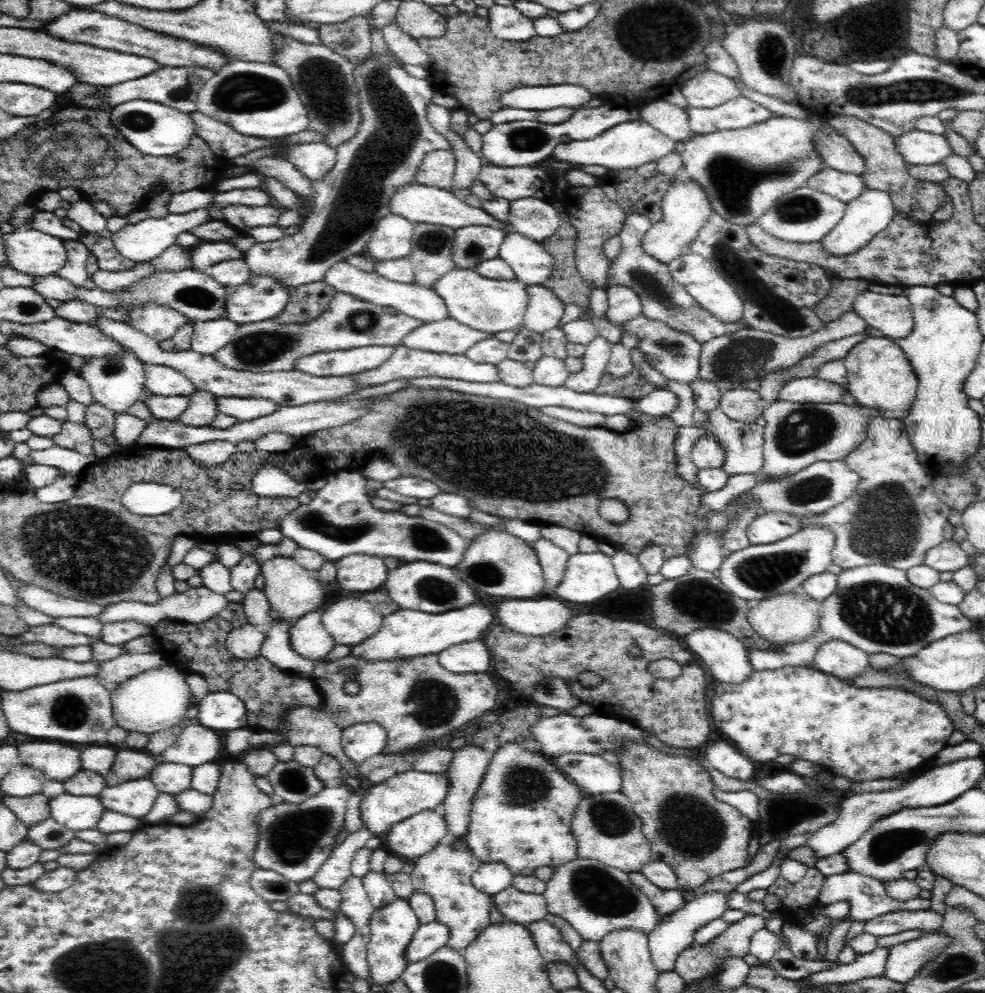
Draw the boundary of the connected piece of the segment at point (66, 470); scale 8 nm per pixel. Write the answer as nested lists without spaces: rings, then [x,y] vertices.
[[[54,444],[46,450],[32,451],[29,459],[21,463],[24,469],[28,464],[46,464],[55,466],[62,475],[80,476],[95,461],[94,457],[84,457],[76,451]]]

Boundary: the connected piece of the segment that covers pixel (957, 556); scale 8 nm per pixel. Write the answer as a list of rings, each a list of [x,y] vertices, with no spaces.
[[[944,541],[936,546],[930,548],[925,555],[923,564],[929,568],[936,570],[938,573],[942,572],[956,572],[967,566],[968,555],[963,551],[956,541]]]

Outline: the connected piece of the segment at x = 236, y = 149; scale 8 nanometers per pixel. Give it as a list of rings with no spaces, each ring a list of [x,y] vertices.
[[[198,109],[188,113],[194,123],[195,132],[208,143],[214,154],[231,161],[237,155],[244,155],[256,150],[271,150],[273,154],[268,158],[287,160],[290,150],[296,145],[288,143],[288,137],[258,138],[244,136],[236,132],[229,124],[220,122],[202,114]]]

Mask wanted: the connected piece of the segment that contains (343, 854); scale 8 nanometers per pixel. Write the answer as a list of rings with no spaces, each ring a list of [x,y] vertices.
[[[363,826],[354,834],[349,834],[344,841],[336,846],[332,854],[311,878],[320,890],[336,891],[346,882],[346,878],[351,875],[351,862],[354,858],[354,852],[358,848],[362,848],[370,837],[368,827]]]

